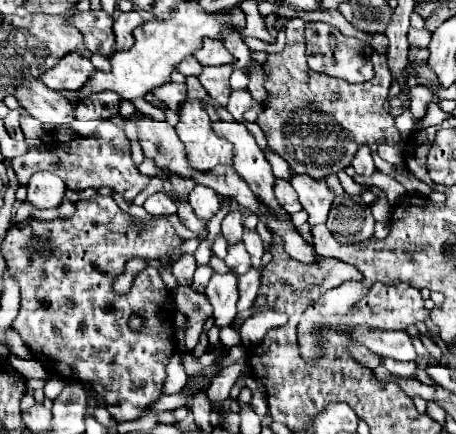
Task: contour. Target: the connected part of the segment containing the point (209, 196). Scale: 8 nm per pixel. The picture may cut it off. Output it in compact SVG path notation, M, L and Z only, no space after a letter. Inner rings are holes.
M196 184L194 190L192 190L190 196L188 196L188 202L192 204L196 216L202 218L202 220L210 220L210 218L220 210L220 198L218 198L218 194L216 194L212 188L208 188L208 186Z

